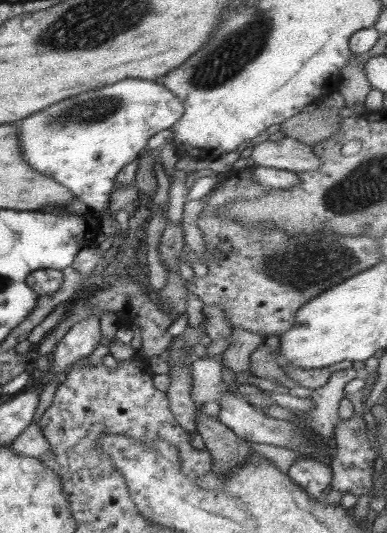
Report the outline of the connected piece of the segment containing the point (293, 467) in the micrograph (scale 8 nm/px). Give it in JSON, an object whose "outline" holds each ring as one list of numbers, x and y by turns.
{"outline":[[306,457,296,458,290,465,287,475,315,502,321,499,322,490,330,485,332,478,328,464]]}

